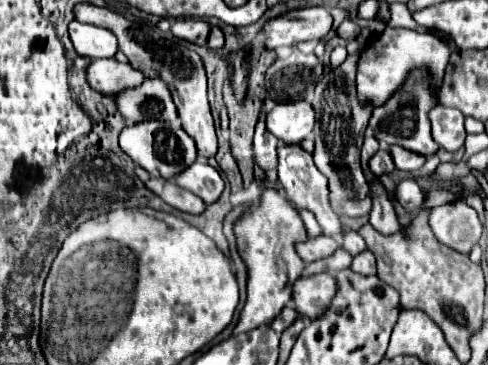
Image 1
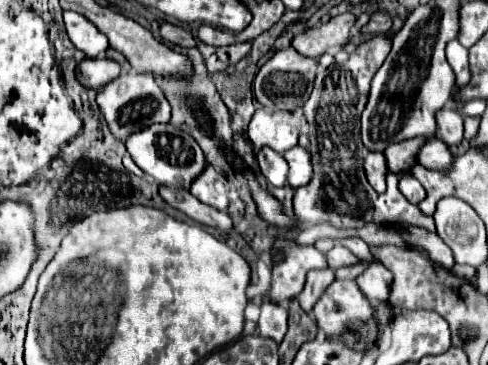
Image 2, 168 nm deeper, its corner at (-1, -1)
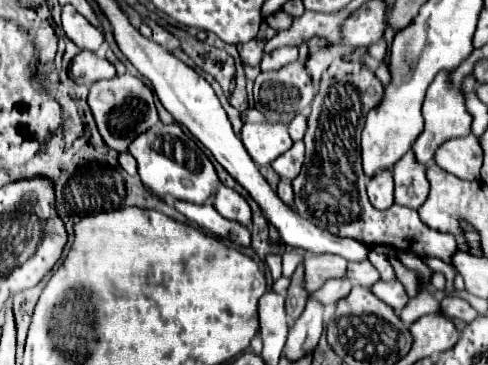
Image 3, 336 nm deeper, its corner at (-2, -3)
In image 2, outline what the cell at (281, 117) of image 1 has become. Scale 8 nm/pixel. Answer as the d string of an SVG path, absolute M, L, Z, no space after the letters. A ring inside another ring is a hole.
M257 109L249 123L249 139L255 149L267 145L277 153L283 153L297 145L299 127L291 123L291 111Z

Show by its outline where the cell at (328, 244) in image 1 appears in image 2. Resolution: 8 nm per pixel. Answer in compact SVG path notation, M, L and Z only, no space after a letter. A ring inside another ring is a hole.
M335 245L329 253L325 253L325 257L327 257L327 265L333 267L333 269L343 267L343 265L351 265L351 263L357 261L357 257L349 249L345 249L341 245Z

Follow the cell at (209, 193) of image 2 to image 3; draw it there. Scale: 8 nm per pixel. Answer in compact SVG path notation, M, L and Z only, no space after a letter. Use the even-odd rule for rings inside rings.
M220 185L220 191L216 191L216 199L212 199L212 203L214 203L216 211L220 215L224 215L226 219L238 221L246 227L252 225L252 209L246 203L246 199L240 193L236 193L234 189Z

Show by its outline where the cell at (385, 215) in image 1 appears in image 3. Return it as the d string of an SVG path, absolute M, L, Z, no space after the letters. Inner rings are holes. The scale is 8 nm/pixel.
M380 171L368 183L368 197L374 209L386 211L394 205L394 181L390 171Z

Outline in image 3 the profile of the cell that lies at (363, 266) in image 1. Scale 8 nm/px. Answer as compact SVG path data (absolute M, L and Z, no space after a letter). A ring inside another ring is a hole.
M394 279L394 281L378 281L372 287L372 293L382 299L384 303L388 303L390 307L394 307L396 313L400 313L404 309L404 305L408 303L408 293L404 291L404 285Z

